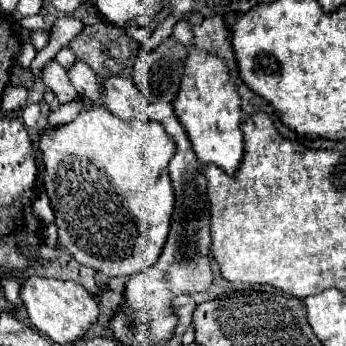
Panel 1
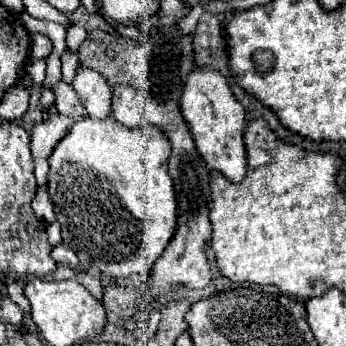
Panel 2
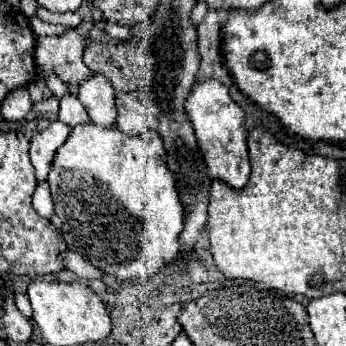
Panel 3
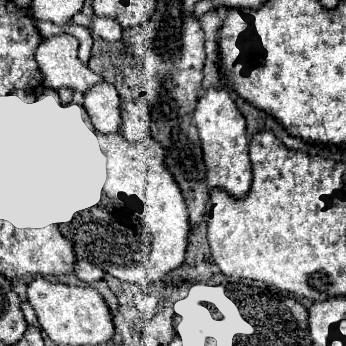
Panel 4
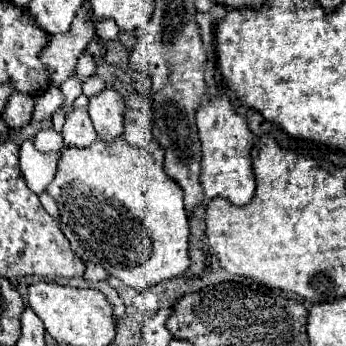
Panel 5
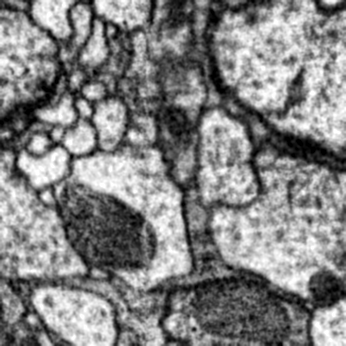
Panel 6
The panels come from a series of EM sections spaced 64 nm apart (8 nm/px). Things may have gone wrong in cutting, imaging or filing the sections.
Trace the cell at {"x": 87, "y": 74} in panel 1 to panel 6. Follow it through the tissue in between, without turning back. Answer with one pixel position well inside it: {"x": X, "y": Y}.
{"x": 111, "y": 120}

